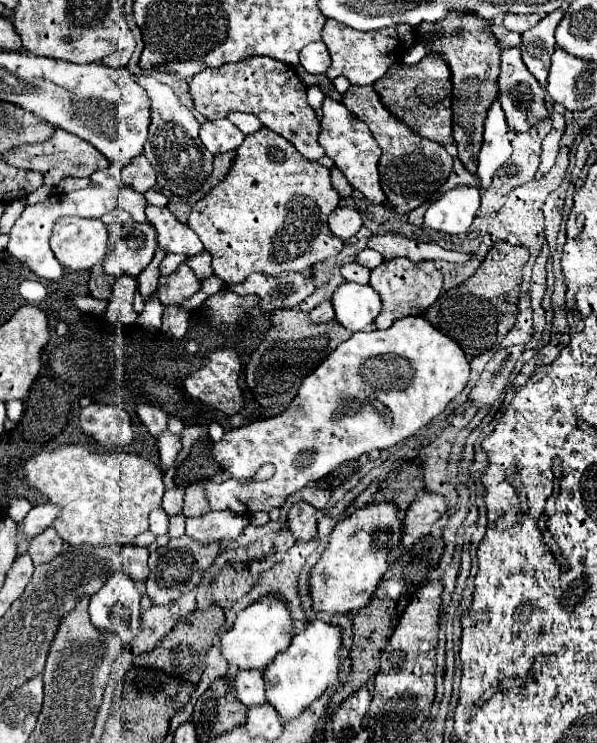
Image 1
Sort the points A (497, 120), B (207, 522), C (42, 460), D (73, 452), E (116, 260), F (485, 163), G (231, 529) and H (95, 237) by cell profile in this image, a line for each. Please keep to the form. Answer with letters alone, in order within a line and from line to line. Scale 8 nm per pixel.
A F
B G
C D
E
H

